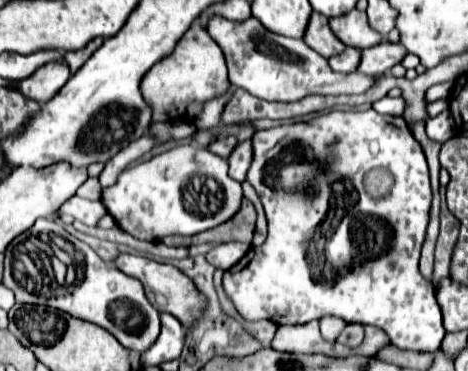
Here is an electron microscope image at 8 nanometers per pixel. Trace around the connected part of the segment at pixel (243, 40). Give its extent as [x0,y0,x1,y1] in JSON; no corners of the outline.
[208,16,376,102]

